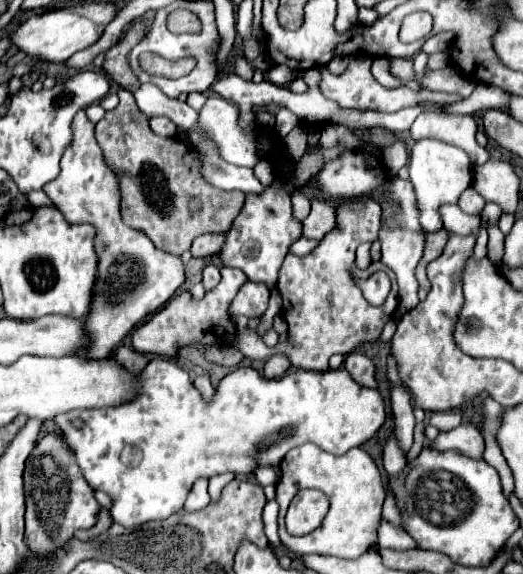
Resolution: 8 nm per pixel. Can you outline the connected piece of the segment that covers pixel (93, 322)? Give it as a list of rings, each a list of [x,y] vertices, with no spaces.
[[[79,110],[71,124],[73,140],[61,158],[61,174],[43,186],[45,194],[63,212],[67,222],[91,222],[97,230],[95,246],[99,254],[99,278],[87,330],[91,330],[91,346],[81,352],[89,358],[105,358],[121,342],[133,326],[147,314],[159,310],[183,284],[183,264],[179,256],[157,250],[153,242],[139,230],[123,224],[119,202],[121,192],[113,172],[103,162],[103,152],[95,140],[95,126]]]

